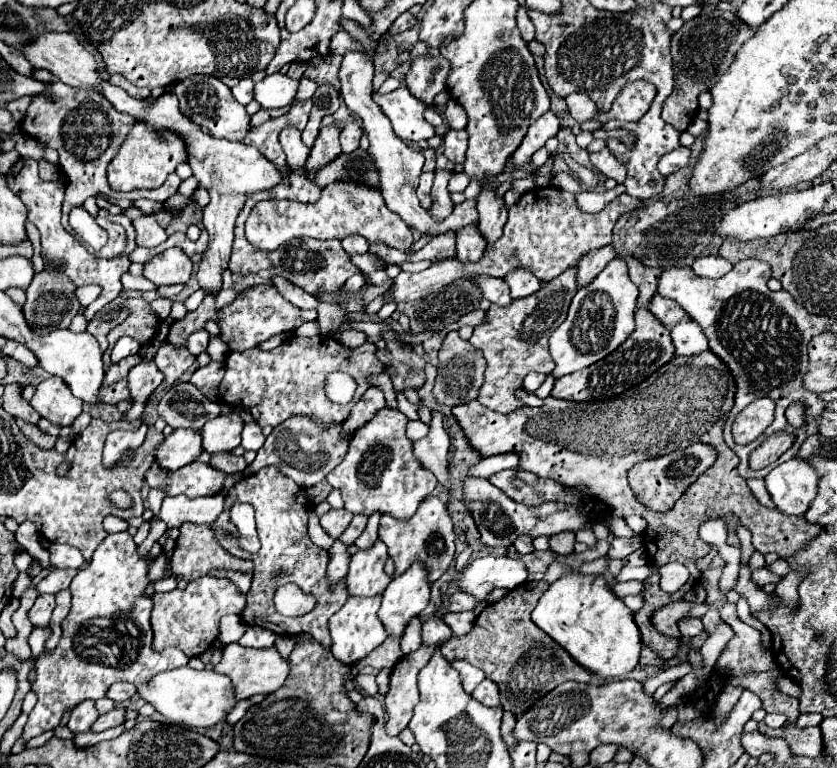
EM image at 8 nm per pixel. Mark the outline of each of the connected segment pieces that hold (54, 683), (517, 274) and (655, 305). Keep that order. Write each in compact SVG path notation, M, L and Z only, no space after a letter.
M129 533L109 535L93 553L91 563L75 575L71 583L73 605L63 621L59 647L51 655L41 653L35 663L37 679L31 689L39 701L23 729L25 741L55 729L63 713L79 703L105 697L107 689L117 681L147 683L161 671L187 665L189 657L175 647L161 653L151 649L153 629L149 619L153 601L145 595L147 585L147 563L139 559Z
M515 269L505 277L505 283L511 287L511 297L521 299L529 297L531 293L537 293L541 287L541 281L533 277L527 269Z
M655 295L655 297L651 299L649 311L651 311L667 329L673 329L673 327L685 317L683 309L681 309L675 301L665 299L665 297L661 297L661 295Z

